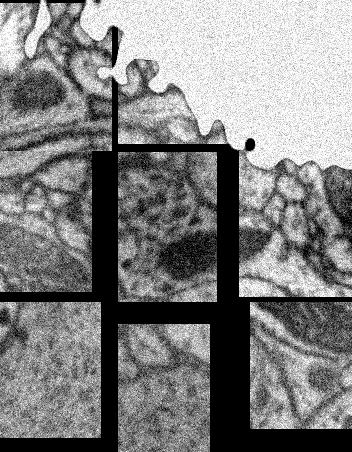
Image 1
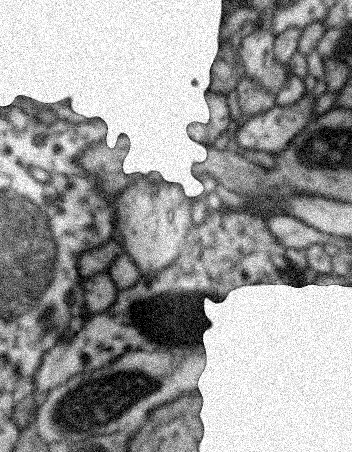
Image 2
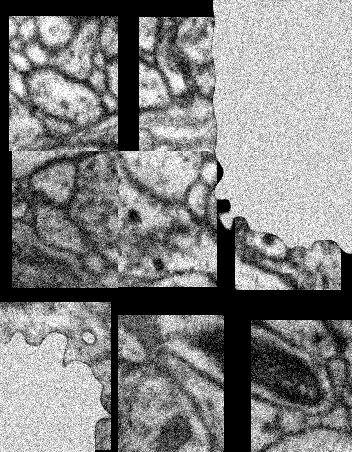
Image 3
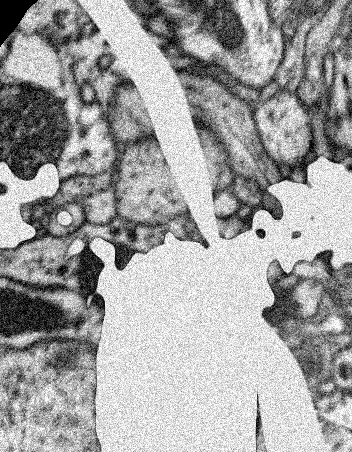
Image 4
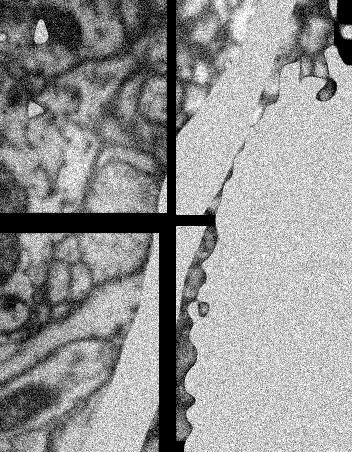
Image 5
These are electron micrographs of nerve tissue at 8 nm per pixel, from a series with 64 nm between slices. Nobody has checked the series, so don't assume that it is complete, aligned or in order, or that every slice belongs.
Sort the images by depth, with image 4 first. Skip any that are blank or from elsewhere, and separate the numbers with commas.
4, 2, 1, 3, 5

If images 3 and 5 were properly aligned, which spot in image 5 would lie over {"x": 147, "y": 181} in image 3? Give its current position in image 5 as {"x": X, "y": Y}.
{"x": 125, "y": 254}

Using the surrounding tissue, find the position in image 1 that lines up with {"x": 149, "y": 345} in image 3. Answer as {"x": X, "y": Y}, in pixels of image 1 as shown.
{"x": 183, "y": 354}

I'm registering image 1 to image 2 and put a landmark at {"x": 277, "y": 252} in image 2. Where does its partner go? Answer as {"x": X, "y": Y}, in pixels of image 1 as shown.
{"x": 80, "y": 192}

